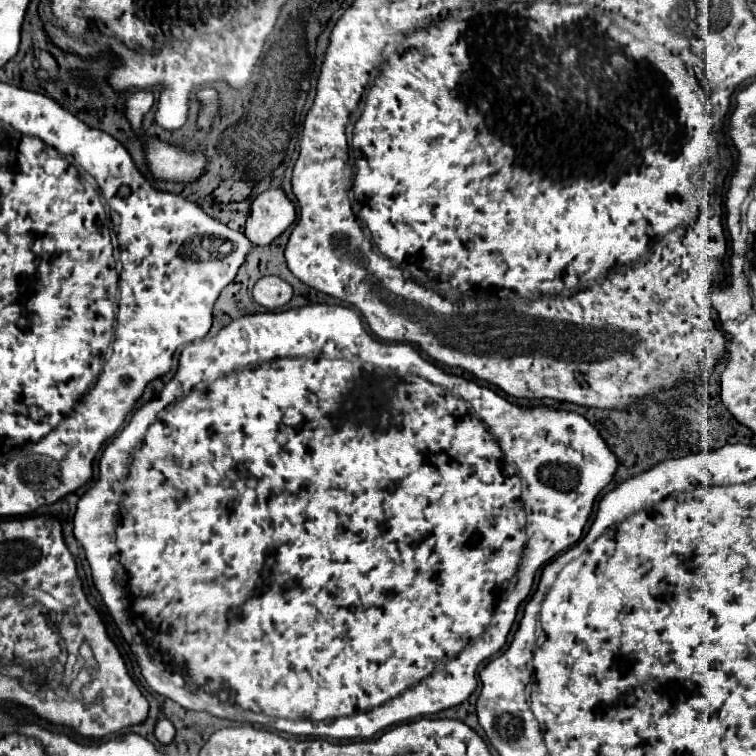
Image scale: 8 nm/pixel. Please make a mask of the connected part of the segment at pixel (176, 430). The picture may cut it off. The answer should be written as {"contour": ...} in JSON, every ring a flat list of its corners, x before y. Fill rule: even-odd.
{"contour":[[313,304,313,306,283,310,283,312,247,314,247,316,233,320,225,328,221,328,221,332,217,336,187,344,179,356,179,368,177,368,173,380,165,386,165,390,159,394,159,398,155,398,155,400,147,402,145,406,141,406,139,410,135,410,131,422,127,422,127,426,121,430,121,434,117,434,105,446,103,456,99,460,99,480,95,480,95,484,81,496,81,500,77,504,75,520,73,520,73,524,75,524,73,532,75,532,75,538,79,540,79,544,85,548,85,556,87,556,87,562,93,572,95,588,99,590,115,624,117,626,121,624,121,634,123,634,125,642,129,644,133,656,137,658,141,674,153,692,157,692,193,712,211,712,211,714,219,716,220,719,237,723,261,722,267,728,281,730,287,734,315,736,315,738,329,736,335,740,371,738,377,732,397,726,397,722,407,722,407,720,413,720,423,714,435,714,439,710,457,706,471,696,471,692,477,688,475,672,477,672,479,664,485,662,487,658,495,656,507,642,507,636,509,636,515,616,517,616,517,608,531,594,537,570,543,564,547,564,553,556,557,556,559,552,571,548,581,538,587,518,593,510,593,502,595,502,597,494,611,482,615,470,617,470,615,454,601,440,599,430,581,414,567,412,567,410,555,410,555,408,547,408,547,406,511,404,487,386,479,386,477,382,471,382,463,376,445,374,435,364,421,358,419,352,411,344,391,344,391,342,381,342,381,340,369,336,355,310,345,308,345,306],[297,720,311,720,313,724,321,724,321,726,297,726]]}

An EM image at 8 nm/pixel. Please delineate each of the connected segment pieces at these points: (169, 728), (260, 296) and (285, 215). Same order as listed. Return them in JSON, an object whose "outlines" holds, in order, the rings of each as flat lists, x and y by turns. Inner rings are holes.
{"outlines":[[[159,718,157,726,155,726,155,738,161,744,171,744,171,740,175,738,175,728,167,718]],[[263,276,257,280,253,288,255,302,265,306,267,310,277,310,285,306,291,300,291,296,293,296,291,286,277,276]],[[269,188,267,192,261,192,253,200,251,208,253,212,247,216,245,236,255,246,271,244,295,220,295,206,281,188]]]}

